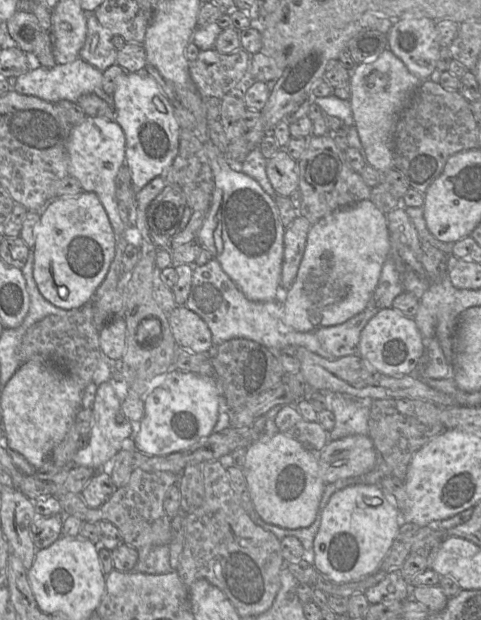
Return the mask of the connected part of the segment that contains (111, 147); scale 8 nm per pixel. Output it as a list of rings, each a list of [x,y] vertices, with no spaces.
[[[87,116],[81,123],[73,125],[67,140],[68,174],[76,178],[83,192],[93,192],[104,207],[115,238],[125,232],[116,198],[115,178],[125,164],[125,135],[114,120]]]

